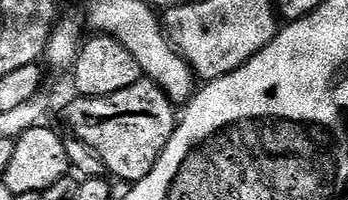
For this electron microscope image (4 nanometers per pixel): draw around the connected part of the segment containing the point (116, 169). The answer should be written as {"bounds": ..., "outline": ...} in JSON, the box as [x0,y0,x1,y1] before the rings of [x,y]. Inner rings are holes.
{"bounds":[66,80,176,184],"outline":[[[143,80],[132,84],[132,88],[124,88],[124,92],[112,92],[112,96],[103,98],[75,97],[75,102],[66,110],[66,122],[74,129],[74,134],[91,151],[100,152],[105,166],[115,179],[123,178],[126,184],[133,184],[144,180],[148,172],[158,162],[158,157],[164,152],[168,140],[174,135],[176,125],[175,103],[154,82]]]}

